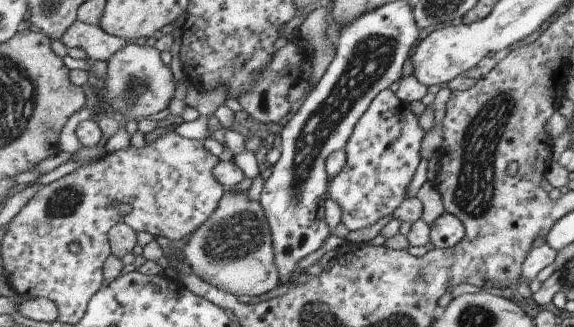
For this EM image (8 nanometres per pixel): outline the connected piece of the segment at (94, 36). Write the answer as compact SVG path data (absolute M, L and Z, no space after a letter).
M75 20L59 39L66 48L80 47L85 51L87 58L104 61L127 41L119 36L105 33L99 25L89 25Z

